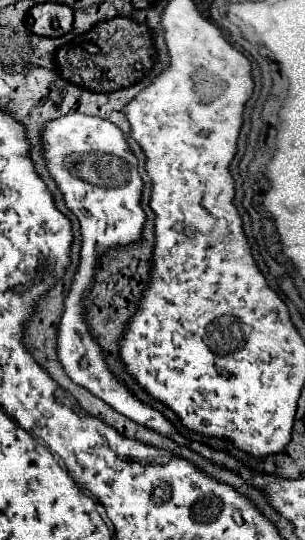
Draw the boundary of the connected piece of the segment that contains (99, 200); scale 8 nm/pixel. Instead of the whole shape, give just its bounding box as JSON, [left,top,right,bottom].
[40,113,144,255]

